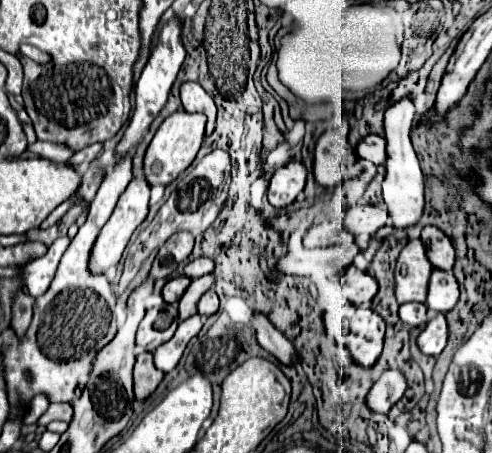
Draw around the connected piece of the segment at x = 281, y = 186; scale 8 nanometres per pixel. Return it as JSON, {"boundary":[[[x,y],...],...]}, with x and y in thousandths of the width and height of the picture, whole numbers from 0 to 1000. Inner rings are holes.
{"boundary":[[[589,355],[585,364],[569,369],[545,413],[545,444],[553,457],[585,457],[602,444],[614,426],[622,404],[622,369],[606,355]]]}

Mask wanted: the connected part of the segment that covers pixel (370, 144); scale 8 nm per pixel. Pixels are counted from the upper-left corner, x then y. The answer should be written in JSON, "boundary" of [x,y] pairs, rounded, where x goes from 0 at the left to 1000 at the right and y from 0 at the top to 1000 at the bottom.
{"boundary":[[[744,298],[728,316],[724,338],[736,351],[756,355],[760,364],[776,364],[776,360],[785,360],[785,307],[772,302],[772,298]]]}

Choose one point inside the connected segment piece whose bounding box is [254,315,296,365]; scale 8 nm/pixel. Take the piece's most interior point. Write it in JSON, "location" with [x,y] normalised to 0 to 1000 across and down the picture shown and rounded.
{"location":[547,744]}

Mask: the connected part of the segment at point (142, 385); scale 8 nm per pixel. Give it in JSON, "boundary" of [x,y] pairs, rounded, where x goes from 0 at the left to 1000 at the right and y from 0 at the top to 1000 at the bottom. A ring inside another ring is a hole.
{"boundary":[[[285,779],[272,806],[272,872],[280,881],[297,881],[305,868],[313,868],[325,841],[329,841],[329,819],[313,810],[309,779]]]}

